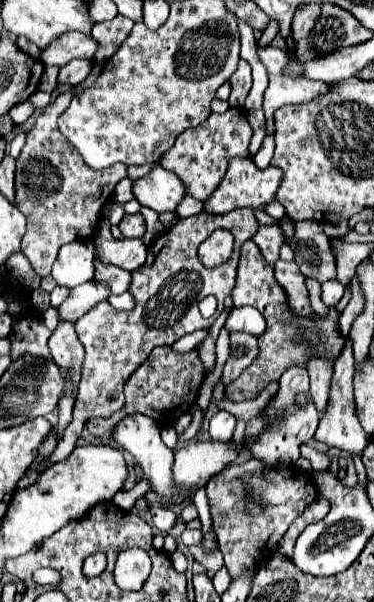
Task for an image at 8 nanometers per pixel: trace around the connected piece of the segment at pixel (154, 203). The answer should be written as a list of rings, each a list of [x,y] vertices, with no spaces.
[[[155,166],[147,176],[133,182],[133,192],[139,204],[155,212],[173,212],[187,196],[187,186],[173,172]]]

